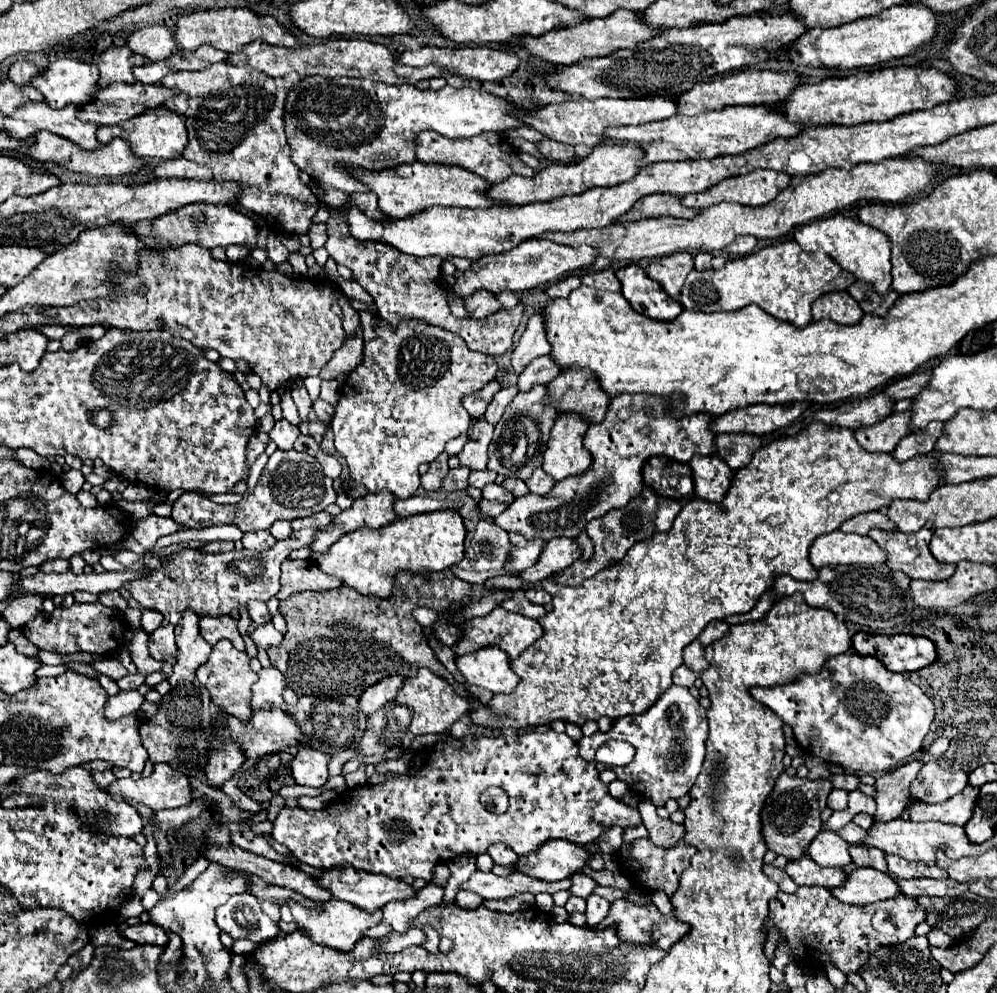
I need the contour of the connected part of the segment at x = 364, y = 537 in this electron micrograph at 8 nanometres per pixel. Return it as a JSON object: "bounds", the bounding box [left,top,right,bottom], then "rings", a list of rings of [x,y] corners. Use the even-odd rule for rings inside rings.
{"bounds":[317,511,465,597],"rings":[[[433,511],[409,517],[405,521],[393,521],[379,529],[359,529],[341,537],[325,557],[317,557],[317,565],[345,581],[361,595],[389,597],[393,591],[395,575],[411,571],[421,575],[425,571],[443,571],[457,565],[463,559],[465,525],[457,511]]]}

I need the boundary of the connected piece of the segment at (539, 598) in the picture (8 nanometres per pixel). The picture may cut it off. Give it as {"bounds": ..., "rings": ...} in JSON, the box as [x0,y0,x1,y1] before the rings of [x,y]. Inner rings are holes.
{"bounds":[525,589,551,605],"rings":[[[527,589],[527,591],[525,591],[525,597],[527,597],[529,601],[533,601],[533,603],[537,603],[537,605],[547,605],[547,603],[551,603],[551,595],[549,595],[547,591],[543,591],[543,589]]]}

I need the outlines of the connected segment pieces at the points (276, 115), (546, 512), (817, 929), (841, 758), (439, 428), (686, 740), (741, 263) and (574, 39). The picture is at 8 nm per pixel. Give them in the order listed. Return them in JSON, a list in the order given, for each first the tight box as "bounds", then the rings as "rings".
[{"bounds":[161,61,319,235],"rings":[[[227,61],[201,71],[169,73],[161,81],[161,85],[179,89],[179,95],[165,101],[163,107],[187,117],[189,143],[183,157],[211,167],[217,183],[233,181],[241,185],[239,205],[261,215],[273,231],[283,235],[307,233],[319,209],[319,199],[299,179],[299,167],[291,161],[285,137],[285,99],[299,81],[299,75],[273,79],[257,69]]]},{"bounds":[493,397,715,541],"rings":[[[617,397],[617,401],[611,401],[605,419],[589,425],[585,435],[585,449],[593,455],[593,465],[587,473],[555,483],[547,495],[529,493],[515,499],[513,505],[493,519],[493,525],[527,539],[549,541],[553,537],[577,537],[591,519],[603,517],[609,509],[625,507],[637,495],[637,489],[643,485],[641,469],[649,457],[665,455],[679,463],[689,463],[695,453],[713,455],[715,435],[709,433],[709,421],[711,415],[707,413],[675,419],[669,413],[669,405],[665,401],[653,401],[653,397]]]},{"bounds":[767,887,925,973],"rings":[[[799,887],[791,895],[779,891],[769,901],[767,929],[777,927],[781,931],[781,943],[787,943],[797,959],[803,959],[809,953],[809,957],[821,965],[833,961],[843,973],[855,973],[879,947],[903,943],[913,937],[913,931],[921,921],[925,921],[925,909],[905,895],[859,907],[841,903],[825,887]]]},{"bounds":[751,651,935,773],"rings":[[[855,651],[837,655],[825,663],[817,675],[805,675],[797,681],[773,689],[753,687],[751,695],[775,711],[787,725],[793,727],[795,739],[809,755],[817,755],[823,761],[841,765],[851,773],[885,773],[891,771],[905,757],[921,749],[921,741],[929,731],[935,717],[931,699],[903,673],[891,673],[875,657],[863,657]]]},{"bounds":[329,313,497,499],"rings":[[[363,313],[361,315],[361,331],[363,331],[363,339],[365,339],[365,353],[363,353],[363,363],[345,379],[343,383],[343,389],[341,389],[341,399],[335,407],[335,415],[329,423],[329,427],[333,429],[333,435],[335,435],[335,449],[345,457],[347,465],[349,465],[349,473],[355,481],[363,483],[371,493],[377,493],[377,491],[391,491],[397,499],[409,499],[415,495],[415,491],[419,489],[419,465],[421,463],[431,463],[443,449],[445,449],[445,443],[449,439],[455,439],[459,435],[465,435],[471,427],[471,415],[465,411],[463,407],[463,397],[483,389],[489,381],[495,379],[497,375],[497,363],[495,363],[495,357],[493,355],[485,355],[485,353],[475,353],[471,351],[465,341],[461,337],[457,337],[455,333],[447,331],[447,329],[441,329],[441,327],[435,327],[431,323],[425,323],[425,321],[419,321],[419,319],[405,319],[401,321],[397,327],[391,327],[387,321],[383,321],[381,317],[375,319],[373,315],[369,313]]]},{"bounds":[579,685,709,807],"rings":[[[671,685],[655,701],[655,705],[651,705],[649,711],[641,715],[617,717],[607,733],[597,731],[589,737],[583,737],[579,741],[579,753],[585,761],[595,761],[595,751],[603,743],[611,739],[631,743],[637,751],[633,763],[625,767],[613,767],[613,771],[617,773],[617,779],[625,781],[641,797],[649,799],[655,807],[663,807],[669,799],[679,799],[687,795],[691,785],[695,783],[705,757],[707,731],[709,729],[705,709],[699,705],[699,701],[691,695],[687,687]]]},{"bounds":[679,241,855,329],"rings":[[[785,241],[779,245],[763,247],[745,257],[731,259],[719,269],[691,271],[679,301],[685,309],[697,309],[705,313],[737,311],[755,303],[771,317],[803,329],[813,321],[811,303],[817,297],[829,291],[843,291],[853,283],[855,277],[849,271],[843,271],[829,255],[811,255],[805,253],[795,241]]]},{"bounds":[523,9,663,65],"rings":[[[619,9],[617,13],[605,17],[605,19],[587,19],[581,21],[579,25],[573,27],[565,27],[565,29],[555,29],[549,31],[541,37],[523,37],[523,47],[549,61],[555,65],[573,65],[581,59],[595,59],[595,57],[607,57],[619,49],[635,49],[639,43],[645,43],[653,37],[657,37],[663,29],[661,27],[653,27],[647,25],[641,19],[641,13],[637,11],[629,11],[629,9]]]}]

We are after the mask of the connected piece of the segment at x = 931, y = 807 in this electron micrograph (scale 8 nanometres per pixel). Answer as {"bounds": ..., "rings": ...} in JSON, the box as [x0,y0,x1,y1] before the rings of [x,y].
{"bounds":[909,785,979,825],"rings":[[[967,785],[957,797],[941,803],[921,803],[915,801],[909,809],[911,821],[941,821],[951,825],[965,825],[973,817],[975,799],[979,789]]]}

